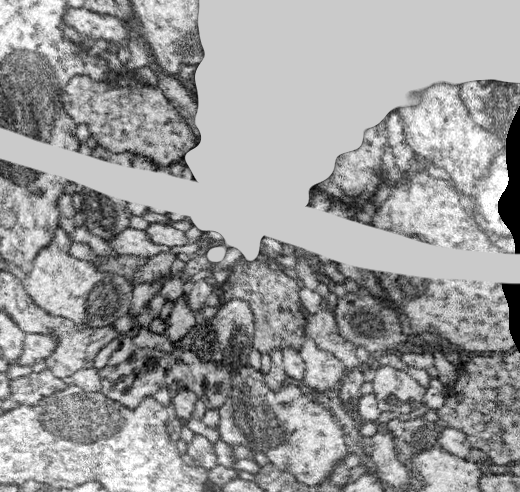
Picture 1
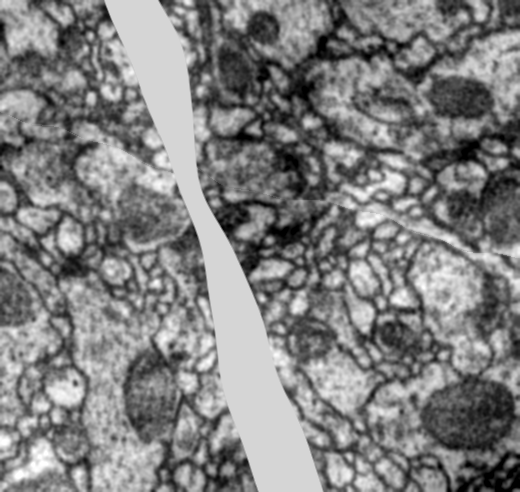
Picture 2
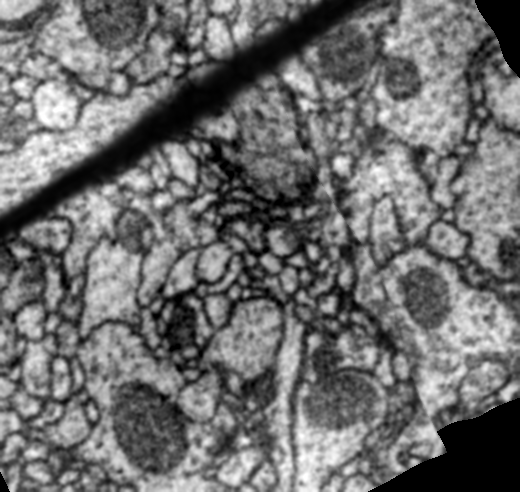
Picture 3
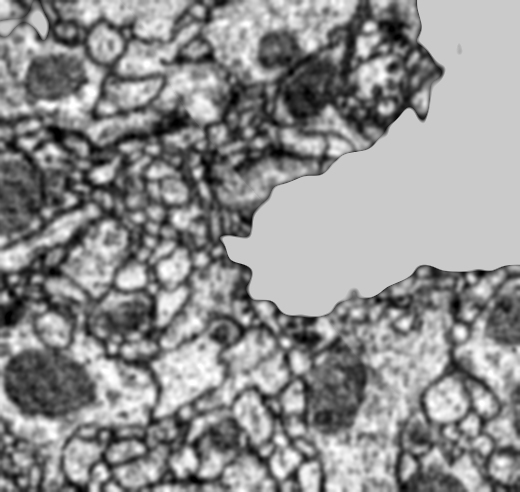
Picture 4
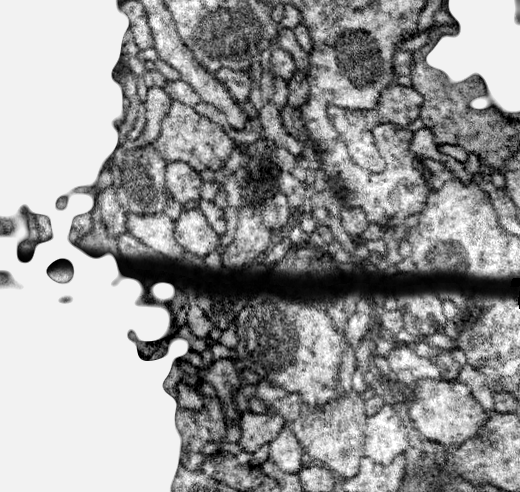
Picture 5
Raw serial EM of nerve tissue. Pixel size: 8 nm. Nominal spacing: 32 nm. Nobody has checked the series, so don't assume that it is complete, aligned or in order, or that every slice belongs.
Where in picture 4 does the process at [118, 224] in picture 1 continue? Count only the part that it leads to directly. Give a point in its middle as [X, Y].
[129, 311]

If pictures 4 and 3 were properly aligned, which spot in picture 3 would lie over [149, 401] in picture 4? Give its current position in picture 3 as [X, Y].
[98, 337]

